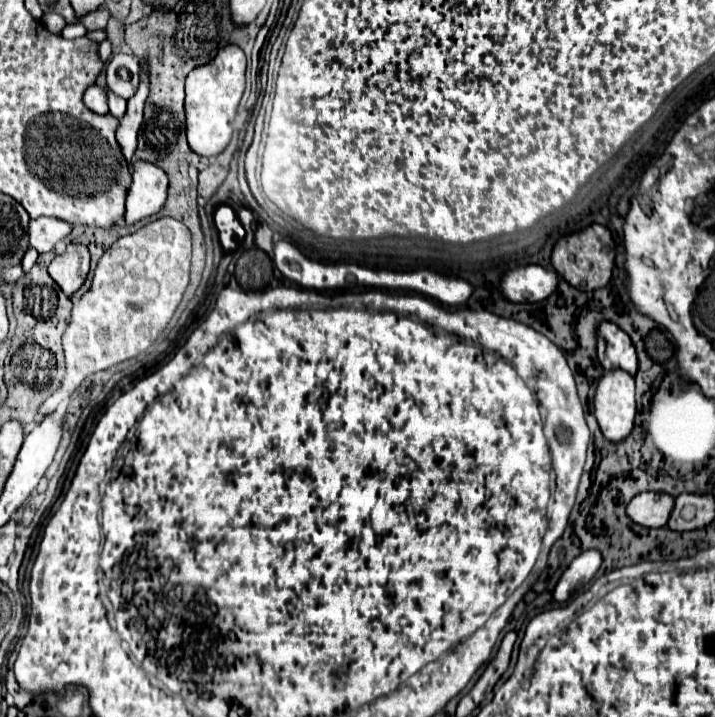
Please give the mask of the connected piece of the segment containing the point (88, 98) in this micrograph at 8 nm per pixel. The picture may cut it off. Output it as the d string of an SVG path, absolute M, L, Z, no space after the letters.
M91 85L87 87L85 95L83 95L83 103L87 105L87 109L91 109L93 113L107 113L107 89L99 87L99 85Z

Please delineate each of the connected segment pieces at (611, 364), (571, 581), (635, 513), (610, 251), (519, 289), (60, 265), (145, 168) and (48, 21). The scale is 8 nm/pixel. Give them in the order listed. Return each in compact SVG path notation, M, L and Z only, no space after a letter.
M601 323L597 329L597 357L607 369L623 369L629 375L637 373L637 353L627 333L613 323Z
M589 549L589 551L583 551L581 555L577 555L571 565L563 571L557 587L555 587L555 593L553 593L553 599L563 603L567 601L579 587L587 585L593 575L599 571L601 567L601 553L597 549Z
M645 491L631 499L627 505L627 515L643 525L643 527L665 527L669 521L669 515L675 507L675 497L669 493L657 493L657 491Z
M591 225L575 235L561 239L553 249L553 267L555 271L573 287L581 291L595 291L609 283L613 263L615 263L615 241L611 231L603 225Z
M525 265L509 271L501 281L505 299L513 303L535 303L557 291L559 275L541 265Z
M79 243L67 245L63 255L57 255L49 263L51 279L63 289L67 297L71 297L85 281L89 273L89 249Z
M139 159L133 165L133 183L127 195L127 223L137 223L143 217L155 215L167 201L169 177L151 161Z
M47 13L47 15L43 15L43 25L51 31L51 33L61 33L61 29L65 27L65 21L63 21L63 17L61 15L55 15L55 13Z

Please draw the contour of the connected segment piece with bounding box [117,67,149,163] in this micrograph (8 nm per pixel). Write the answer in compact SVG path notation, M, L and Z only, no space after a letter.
M143 67L143 79L139 83L139 89L137 93L127 101L127 113L125 117L121 119L119 123L119 129L117 129L117 141L119 145L123 147L123 153L127 155L127 161L131 163L131 157L133 157L133 151L137 147L137 133L141 129L141 121L143 121L143 107L145 107L145 101L147 101L147 95L149 95L149 75Z

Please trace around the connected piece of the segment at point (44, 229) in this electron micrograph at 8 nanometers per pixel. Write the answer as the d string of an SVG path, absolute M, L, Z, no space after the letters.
M31 219L29 223L29 237L31 237L31 247L37 249L39 253L51 251L57 241L65 239L71 233L71 225L63 223L61 219Z

